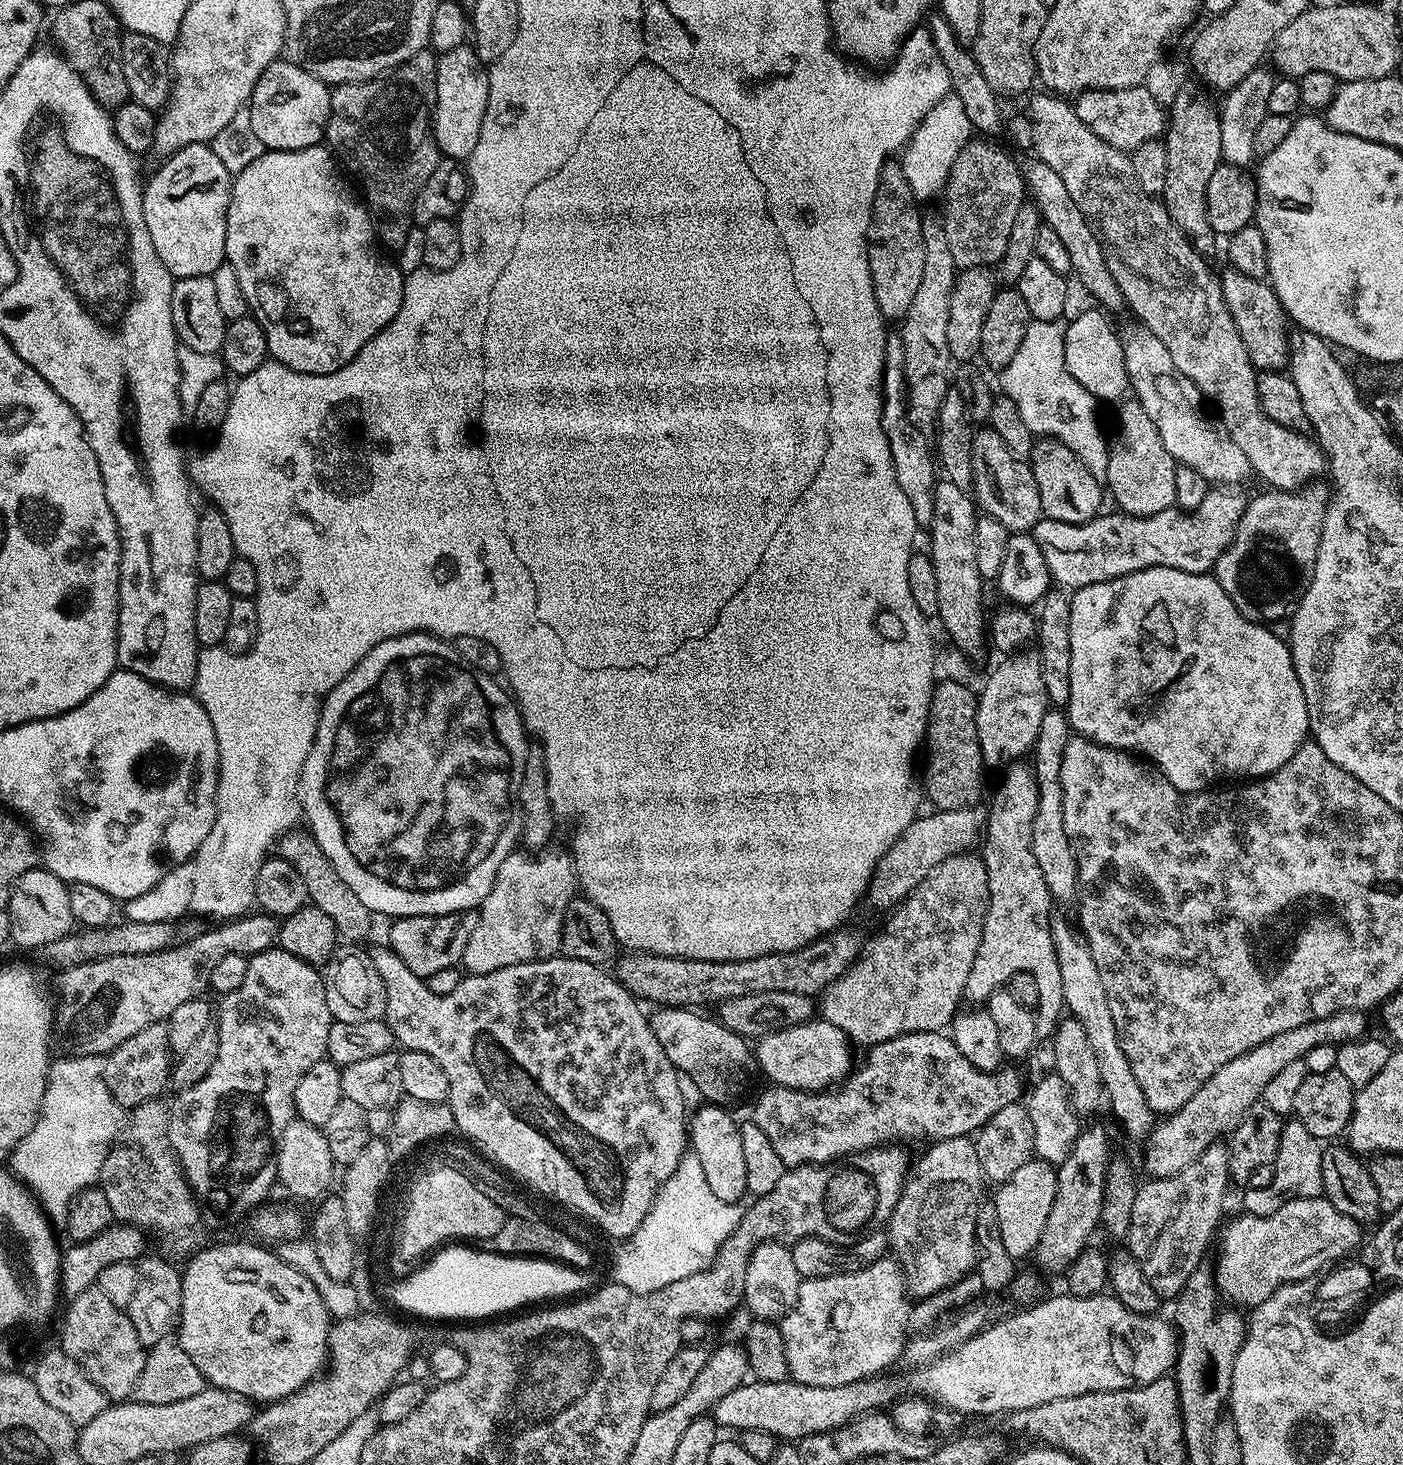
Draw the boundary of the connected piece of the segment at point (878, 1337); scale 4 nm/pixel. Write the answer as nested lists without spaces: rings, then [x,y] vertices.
[[[873,1259],[865,1268],[860,1268],[856,1272],[843,1272],[842,1274],[834,1274],[826,1278],[801,1279],[800,1285],[798,1286],[798,1302],[784,1316],[784,1319],[779,1321],[782,1342],[786,1342],[788,1374],[797,1384],[805,1384],[806,1386],[846,1386],[850,1382],[868,1380],[871,1376],[879,1376],[887,1373],[887,1368],[895,1360],[899,1361],[903,1357],[904,1345],[906,1343],[906,1335],[904,1336],[904,1332],[907,1333],[909,1331],[908,1314],[910,1311],[910,1293],[904,1283],[904,1274],[900,1270],[900,1265],[896,1263],[895,1259],[887,1259]]]

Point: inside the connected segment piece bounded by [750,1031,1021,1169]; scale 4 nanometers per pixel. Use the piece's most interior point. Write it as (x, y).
(917, 1085)

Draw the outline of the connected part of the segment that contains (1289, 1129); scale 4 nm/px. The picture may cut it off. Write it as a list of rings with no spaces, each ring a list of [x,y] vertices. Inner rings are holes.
[[[1297,1118],[1289,1119],[1280,1135],[1276,1162],[1270,1169],[1272,1181],[1262,1185],[1261,1188],[1249,1187],[1247,1189],[1249,1192],[1244,1196],[1243,1211],[1250,1216],[1272,1216],[1274,1210],[1282,1207],[1284,1201],[1289,1198],[1297,1196],[1310,1198],[1321,1195],[1324,1190],[1324,1183],[1322,1182],[1323,1153],[1324,1148],[1321,1141],[1314,1134],[1310,1134],[1309,1130],[1306,1130],[1303,1122]]]

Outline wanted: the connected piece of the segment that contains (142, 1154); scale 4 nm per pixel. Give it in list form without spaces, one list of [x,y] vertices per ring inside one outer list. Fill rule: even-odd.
[[[163,1099],[147,1100],[127,1113],[122,1135],[108,1151],[106,1162],[100,1171],[99,1187],[106,1194],[106,1202],[110,1202],[110,1210],[117,1221],[133,1224],[149,1237],[157,1236],[163,1251],[169,1257],[184,1256],[188,1258],[201,1247],[200,1242],[200,1208],[201,1201],[188,1184],[184,1176],[184,1167],[176,1157],[174,1146],[170,1142],[168,1129],[168,1113],[170,1111]]]

